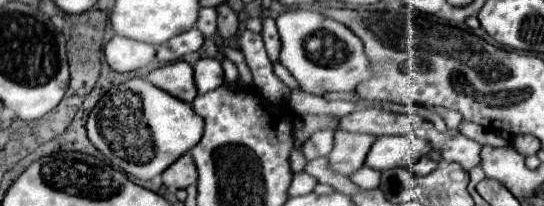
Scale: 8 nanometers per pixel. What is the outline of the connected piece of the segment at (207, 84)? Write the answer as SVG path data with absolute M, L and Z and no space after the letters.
M200 59L194 65L194 81L198 93L208 93L224 85L224 71L218 59Z

